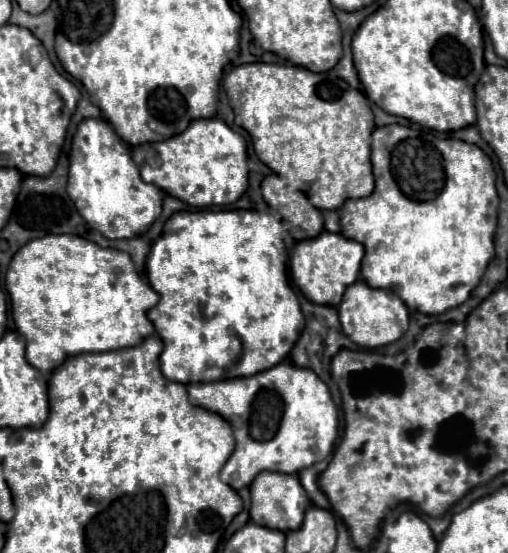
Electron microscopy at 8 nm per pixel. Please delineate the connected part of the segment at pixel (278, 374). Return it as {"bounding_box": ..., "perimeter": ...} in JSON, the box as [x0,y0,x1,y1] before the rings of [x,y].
{"bounding_box":[187,361,339,491],"perimeter":[[[283,361],[251,377],[237,377],[237,379],[213,381],[213,383],[193,383],[193,385],[187,385],[187,393],[193,405],[221,415],[233,427],[237,445],[229,461],[223,465],[219,479],[229,487],[233,487],[235,491],[249,485],[255,479],[255,475],[259,475],[261,471],[295,475],[297,471],[311,467],[317,461],[323,461],[333,449],[333,443],[337,437],[337,423],[339,423],[337,407],[329,395],[327,385],[311,369],[295,367],[293,363]]]}

